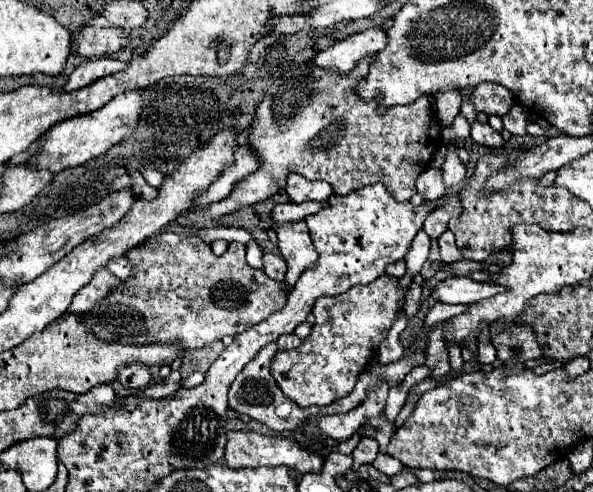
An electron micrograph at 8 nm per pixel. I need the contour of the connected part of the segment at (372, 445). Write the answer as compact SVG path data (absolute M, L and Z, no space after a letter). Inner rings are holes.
M363 437L363 439L359 441L359 445L355 447L353 455L351 455L351 457L353 457L353 465L351 465L351 469L357 471L359 465L373 463L375 457L377 457L377 453L379 453L379 445L377 445L377 441L371 439L371 437Z

